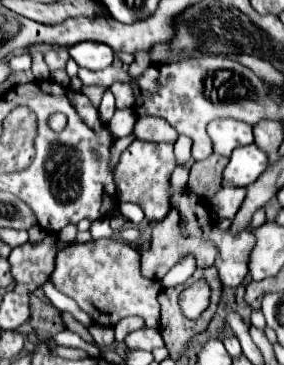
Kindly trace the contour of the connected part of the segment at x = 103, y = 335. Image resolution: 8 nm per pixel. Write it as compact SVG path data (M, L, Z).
M91 325L89 327L89 333L93 335L93 339L95 339L97 345L109 345L115 339L111 327L95 327L95 325Z

